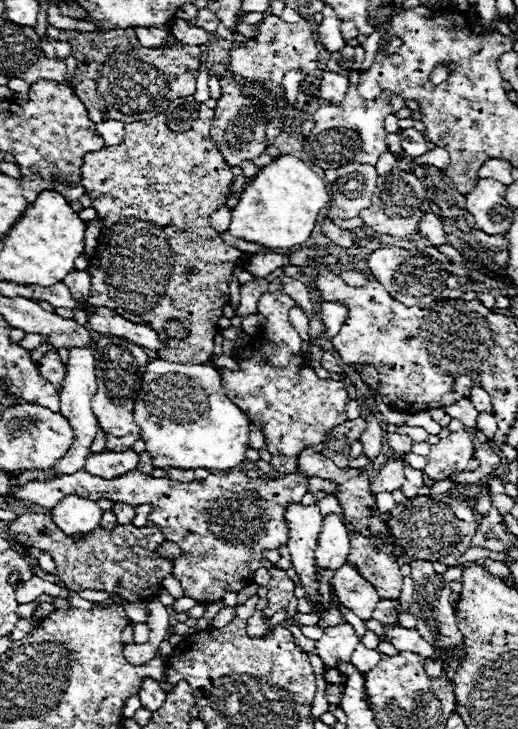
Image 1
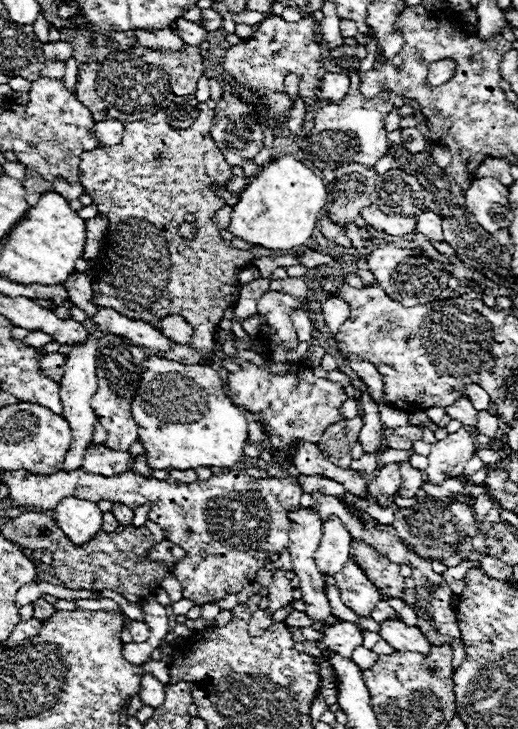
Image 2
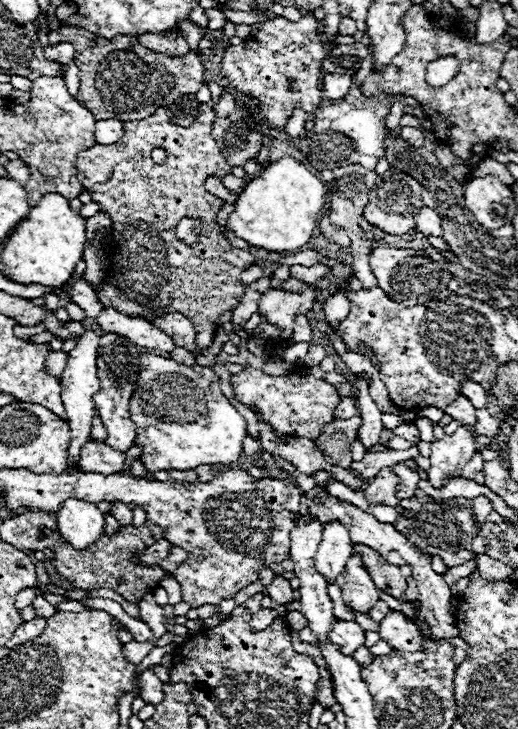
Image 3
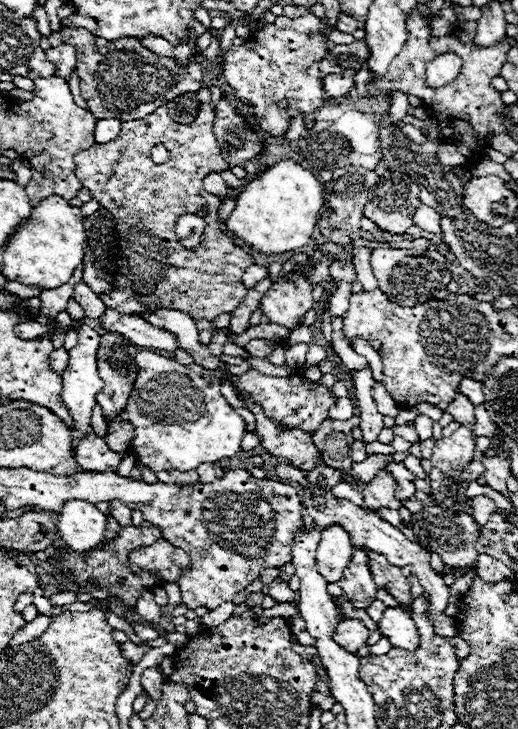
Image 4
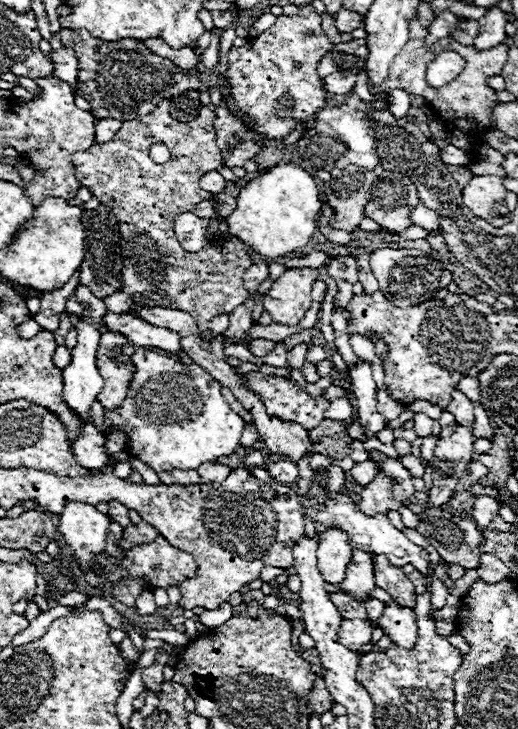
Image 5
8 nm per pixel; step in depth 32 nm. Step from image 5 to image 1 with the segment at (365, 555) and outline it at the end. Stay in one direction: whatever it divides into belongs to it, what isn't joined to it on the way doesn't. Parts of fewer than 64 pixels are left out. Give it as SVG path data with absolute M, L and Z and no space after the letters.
M344 564L332 576L332 586L342 606L352 610L362 620L370 620L376 602L380 600L372 584L368 584L352 566Z

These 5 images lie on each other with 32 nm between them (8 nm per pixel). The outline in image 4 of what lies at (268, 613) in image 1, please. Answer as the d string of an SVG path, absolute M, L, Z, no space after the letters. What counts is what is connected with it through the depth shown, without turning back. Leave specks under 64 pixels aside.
M276 578L270 586L270 596L280 604L280 602L292 602L294 600L294 592L290 590L290 586L288 586L288 582L284 582L284 580L280 580L280 578Z

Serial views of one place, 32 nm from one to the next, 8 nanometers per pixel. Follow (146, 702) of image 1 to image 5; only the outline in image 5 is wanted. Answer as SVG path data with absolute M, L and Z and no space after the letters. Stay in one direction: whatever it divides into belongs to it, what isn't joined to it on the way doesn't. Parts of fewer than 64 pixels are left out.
M162 652L158 654L156 662L148 668L142 670L142 682L144 682L144 688L146 690L152 690L154 694L160 694L160 686L164 684L164 676L162 676L162 670L164 670L164 664L170 660L170 654L168 652Z

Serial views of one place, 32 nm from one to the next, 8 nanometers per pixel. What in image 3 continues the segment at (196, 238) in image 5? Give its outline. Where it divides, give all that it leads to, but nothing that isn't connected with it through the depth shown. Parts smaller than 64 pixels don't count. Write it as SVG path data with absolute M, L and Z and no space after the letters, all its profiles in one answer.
M182 218L180 224L176 226L176 234L180 236L180 240L184 240L184 244L196 242L198 230L200 230L200 222L196 218Z

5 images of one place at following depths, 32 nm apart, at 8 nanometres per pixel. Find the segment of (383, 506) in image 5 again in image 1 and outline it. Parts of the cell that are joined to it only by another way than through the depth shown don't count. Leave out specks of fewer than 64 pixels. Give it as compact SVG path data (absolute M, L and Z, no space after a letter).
M388 460L372 480L372 492L394 492L406 482L404 460Z

